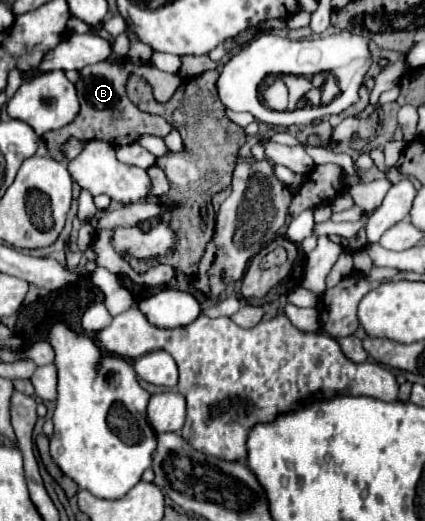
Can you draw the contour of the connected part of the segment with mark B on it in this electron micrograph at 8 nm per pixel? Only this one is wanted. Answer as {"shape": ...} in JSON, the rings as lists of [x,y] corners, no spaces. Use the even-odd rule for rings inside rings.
{"shape":[[[121,60],[121,62],[97,62],[91,66],[85,66],[79,72],[79,80],[75,82],[77,94],[79,94],[79,102],[81,102],[81,110],[75,116],[75,120],[59,130],[51,130],[43,136],[43,140],[47,142],[49,154],[57,156],[59,146],[63,144],[63,140],[67,140],[69,136],[75,138],[83,138],[83,140],[105,140],[113,146],[123,146],[123,144],[131,144],[135,142],[141,134],[155,134],[155,136],[165,136],[171,126],[165,118],[155,116],[155,114],[147,114],[141,112],[125,94],[125,80],[129,78],[129,74],[133,74],[137,70],[137,66],[129,60]]]}

